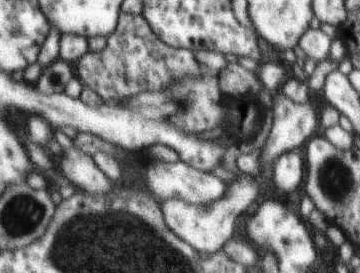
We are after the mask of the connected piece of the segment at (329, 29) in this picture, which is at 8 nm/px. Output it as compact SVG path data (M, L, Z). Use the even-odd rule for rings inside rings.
M322 23L318 29L306 31L297 45L310 60L321 62L327 59L330 45L338 37L339 26Z

